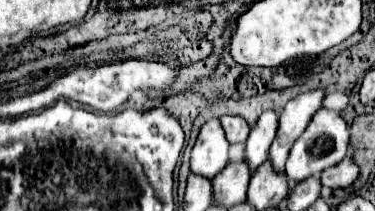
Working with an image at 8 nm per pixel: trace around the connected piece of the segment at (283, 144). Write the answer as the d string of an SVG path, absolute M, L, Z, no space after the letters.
M310 91L294 97L280 113L278 133L270 147L270 163L276 173L284 173L284 163L294 141L304 133L312 115L322 107L322 91Z

